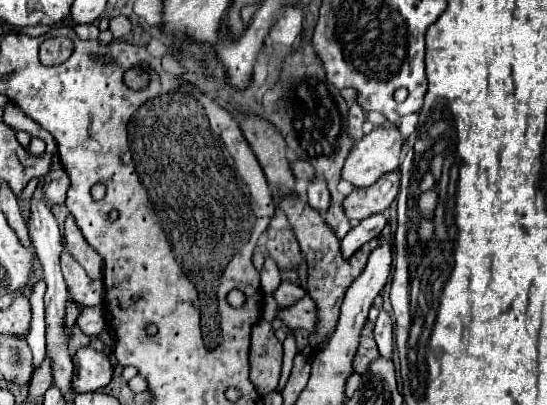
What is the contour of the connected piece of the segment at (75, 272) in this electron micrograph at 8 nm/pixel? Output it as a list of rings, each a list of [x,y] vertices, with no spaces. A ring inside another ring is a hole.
[[[66,248],[62,250],[60,266],[62,266],[62,274],[68,284],[68,292],[72,300],[84,306],[96,306],[104,302],[104,282],[100,280],[98,284],[96,280],[88,278],[84,268],[74,260],[74,256]]]

